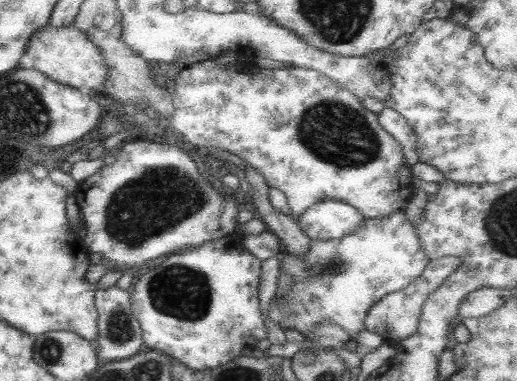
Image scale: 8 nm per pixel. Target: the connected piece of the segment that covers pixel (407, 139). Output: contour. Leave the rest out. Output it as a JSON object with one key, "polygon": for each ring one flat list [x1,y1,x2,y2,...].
{"polygon":[[384,107,376,114,376,117,378,125,398,142,406,166,410,169,417,163,415,135,411,127,400,114,388,107]]}

